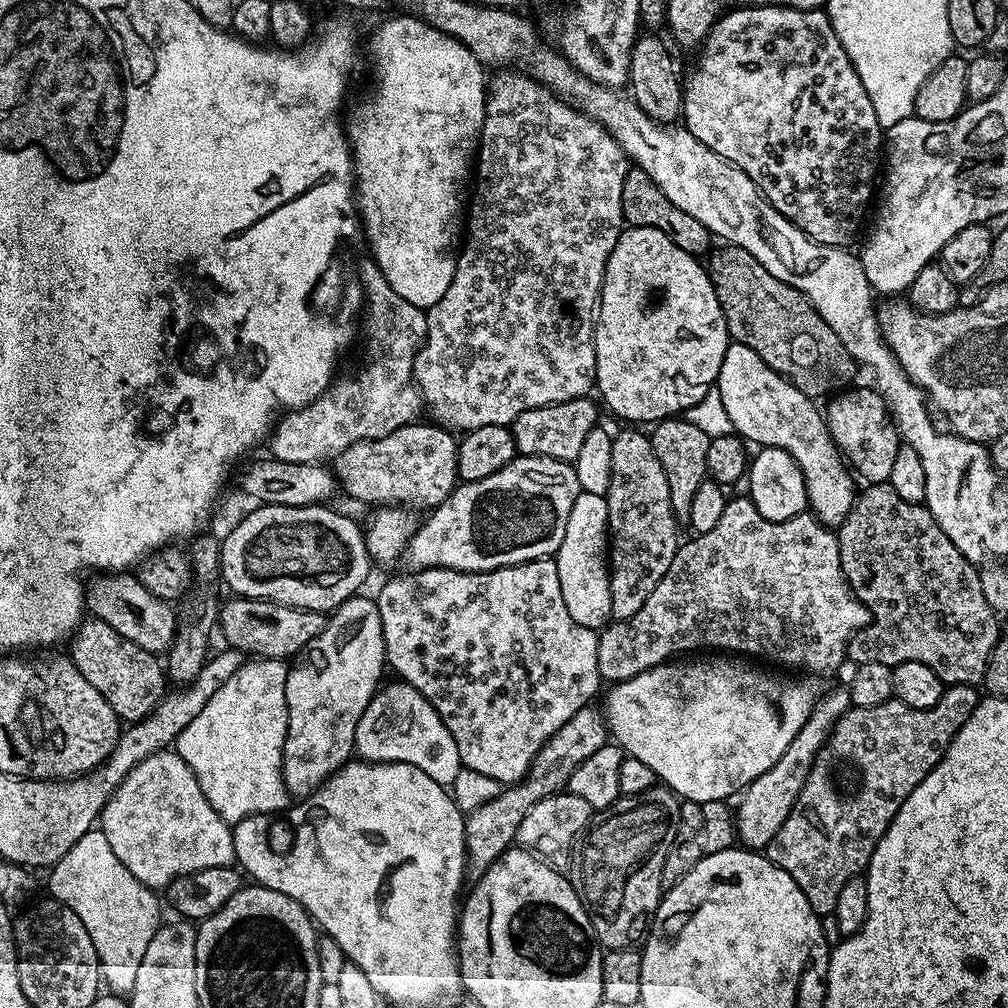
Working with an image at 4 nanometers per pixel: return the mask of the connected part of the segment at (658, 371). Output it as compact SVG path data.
M631 226L625 227L623 231L621 231L620 237L618 238L618 242L614 246L614 250L612 251L612 253L610 254L610 258L606 262L606 270L604 271L604 281L602 282L602 286L600 287L600 302L598 305L598 311L596 313L596 334L592 337L592 341L594 342L594 346L596 347L596 382L594 388L597 393L600 391L601 397L599 396L599 399L602 401L602 404L602 399L604 399L605 406L608 407L609 410L612 411L618 419L633 420L633 422L636 423L633 425L636 426L644 426L640 424L648 424L647 426L652 426L659 421L679 417L681 413L685 411L686 408L686 403L684 404L684 395L693 395L692 397L695 397L697 393L699 393L701 390L707 389L709 386L715 385L716 379L718 378L718 374L722 370L722 358L724 357L724 355L726 354L726 350L730 346L730 337L728 335L728 323L726 322L726 318L722 314L722 306L718 302L718 294L714 290L712 280L708 276L707 267L705 267L705 265L701 263L701 261L697 259L697 257L692 256L686 250L682 250L678 246L674 246L674 242L670 242L670 238L666 238L666 234L662 234L662 230L654 230L653 228L634 228Z

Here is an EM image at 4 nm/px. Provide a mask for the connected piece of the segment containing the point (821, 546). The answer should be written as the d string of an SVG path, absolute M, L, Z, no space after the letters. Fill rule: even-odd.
M747 495L729 499L726 510L722 510L722 518L718 518L718 526L709 532L701 532L691 537L689 544L681 543L676 549L674 562L670 562L670 570L654 586L654 594L646 598L646 606L634 614L629 620L618 620L609 623L598 636L598 670L601 681L619 682L629 680L638 674L642 674L648 668L671 661L679 652L692 654L695 648L708 648L704 650L719 650L724 654L743 654L748 658L761 656L764 660L773 660L776 664L789 664L792 668L805 668L808 672L832 672L840 663L845 663L848 654L848 642L855 632L865 628L872 620L868 607L852 593L848 587L848 580L842 574L842 562L840 561L840 537L829 525L823 524L811 514L801 514L790 518L786 522L770 522L758 514L754 502Z

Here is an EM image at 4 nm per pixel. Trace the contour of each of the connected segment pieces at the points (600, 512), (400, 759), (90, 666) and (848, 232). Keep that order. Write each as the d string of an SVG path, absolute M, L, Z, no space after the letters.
M582 490L570 510L562 546L556 551L558 582L562 586L562 602L570 610L570 618L578 626L600 630L612 620L610 610L610 537L608 535L608 497Z
M403 682L385 683L366 706L356 731L355 755L370 764L413 764L434 782L450 786L458 778L460 755L450 730L442 722L438 710L414 686Z
M88 618L71 637L70 658L74 666L110 702L110 710L124 722L135 722L149 716L166 695L166 668L158 661L157 653L142 650L134 642L126 642L118 630L110 630L106 622Z
M764 2L757 8L736 8L733 12L725 11L717 20L704 39L699 49L700 57L696 60L696 69L683 81L684 106L682 124L688 129L702 146L714 150L726 162L730 162L738 170L742 170L756 184L761 196L767 200L778 214L782 214L798 230L806 233L810 239L819 244L829 244L835 248L851 245L856 231L860 228L860 219L868 208L868 199L872 196L872 179L876 176L876 167L882 164L882 129L878 122L878 114L874 114L874 106L870 102L870 94L866 94L866 86L862 86L862 78L858 78L852 59L846 54L838 34L832 28L827 11L818 8L783 8Z

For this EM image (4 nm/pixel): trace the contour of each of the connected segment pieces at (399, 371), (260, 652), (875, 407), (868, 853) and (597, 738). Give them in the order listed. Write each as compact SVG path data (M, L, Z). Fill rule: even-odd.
M361 267L358 275L362 285L362 296L366 301L366 312L368 308L368 321L362 324L363 331L364 328L368 331L368 361L365 362L360 376L354 377L353 380L337 379L329 384L328 389L313 404L289 411L279 417L278 423L270 433L271 455L275 459L295 464L328 462L339 456L342 450L358 442L377 440L386 438L386 434L394 434L394 430L413 423L419 417L416 415L419 414L420 408L422 412L422 397L419 388L416 387L416 381L412 379L412 367L428 333L428 313L414 302L406 302L402 294L395 292L390 282L386 282L381 268Z
M244 596L228 598L218 608L218 632L224 635L224 644L240 652L266 660L287 661L295 658L318 634L326 623L323 612L291 608L285 604L271 604L269 600L247 600Z
M872 386L856 387L845 389L827 401L825 424L837 448L858 476L860 474L864 481L871 484L887 483L902 443L900 434L880 392Z
M949 684L942 698L938 698L938 702L929 708L911 708L893 698L882 706L849 707L840 715L832 727L832 733L814 758L806 782L786 822L782 822L782 830L774 834L766 849L768 859L786 870L794 882L798 882L798 890L806 894L806 902L810 902L817 916L830 916L842 886L867 869L882 834L886 834L902 802L906 802L914 786L930 774L932 767L943 758L957 730L964 725L966 718L970 718L970 714L974 714L976 705L982 699L981 693L976 691L970 684Z
M581 706L571 713L572 716L560 729L549 735L547 742L538 750L528 767L528 775L517 784L509 784L486 806L467 813L464 821L464 855L466 857L466 876L475 882L482 878L482 874L490 865L513 847L518 826L522 826L522 818L530 814L534 802L542 802L542 798L552 796L556 792L565 791L574 770L590 754L602 750L609 743L610 733L603 711L595 712L592 706Z

